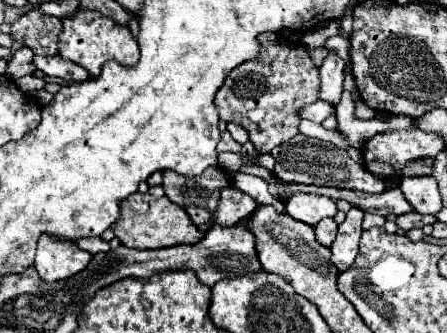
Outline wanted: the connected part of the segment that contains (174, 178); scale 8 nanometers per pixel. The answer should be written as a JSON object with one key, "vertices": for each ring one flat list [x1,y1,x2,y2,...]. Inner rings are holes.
{"vertices":[[209,166,199,178,185,178,173,170,163,170,165,196,185,208,197,226,213,220,221,190,231,184,231,178,221,166]]}

